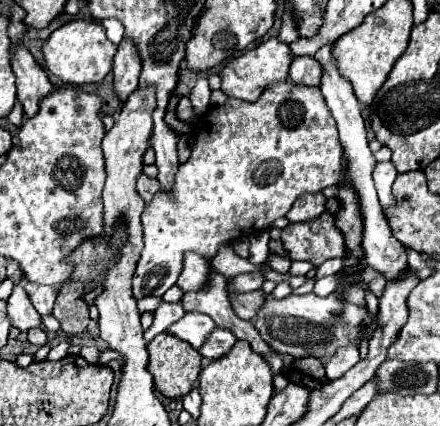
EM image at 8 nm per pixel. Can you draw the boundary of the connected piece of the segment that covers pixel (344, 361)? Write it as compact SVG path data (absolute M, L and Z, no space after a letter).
M349 345L349 347L341 347L333 357L331 361L325 365L325 373L327 377L333 381L333 379L339 379L345 371L349 371L355 363L359 363L359 349L355 345Z

